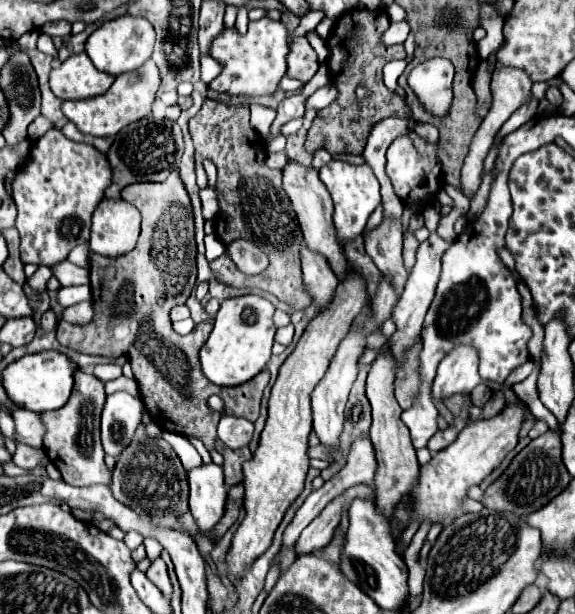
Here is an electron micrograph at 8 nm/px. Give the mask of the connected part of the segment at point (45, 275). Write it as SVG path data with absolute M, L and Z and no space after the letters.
M38 267L38 271L32 275L32 277L28 277L28 285L36 291L36 293L42 293L42 291L46 291L46 283L48 283L48 279L52 277L52 271L48 269L48 267Z

